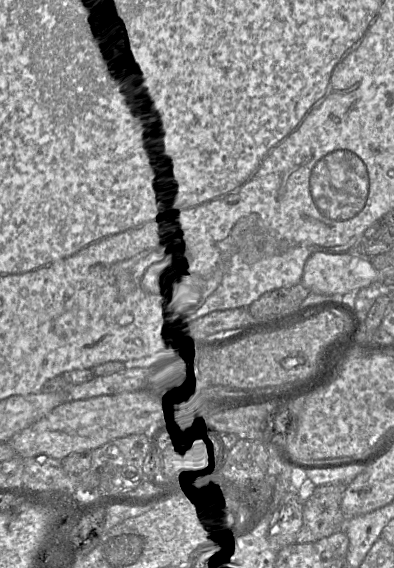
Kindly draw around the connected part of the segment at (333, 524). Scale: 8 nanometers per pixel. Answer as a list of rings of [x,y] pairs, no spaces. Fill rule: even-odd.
[[[327,484],[315,488],[304,502],[303,525],[296,543],[316,542],[344,529],[346,517],[341,503],[346,487],[343,484]]]

